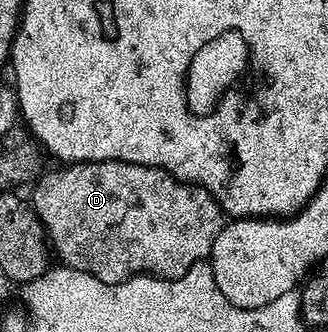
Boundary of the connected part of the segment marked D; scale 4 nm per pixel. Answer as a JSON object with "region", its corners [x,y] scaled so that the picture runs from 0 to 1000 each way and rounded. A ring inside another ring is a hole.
{"region":[[[229,488],[189,497],[174,509],[186,512],[152,509],[107,548],[98,563],[104,572],[95,617],[137,681],[146,726],[155,732],[171,774],[177,765],[186,774],[183,786],[195,798],[213,801],[220,813],[250,813],[317,849],[381,849],[409,831],[543,837],[567,825],[598,789],[628,786],[646,768],[655,711],[668,711],[680,678],[680,636],[674,617],[613,560],[543,548],[506,512],[488,512],[470,500],[427,500],[396,488]]]}

